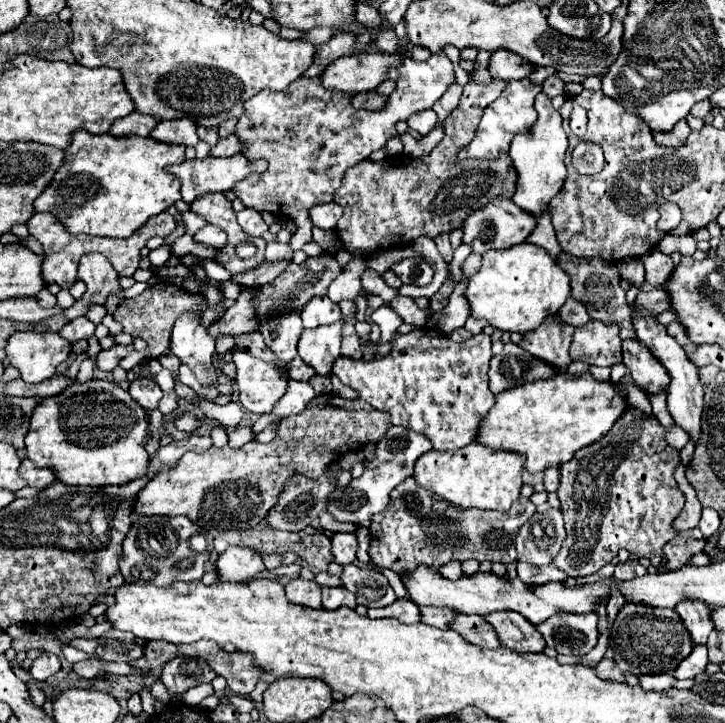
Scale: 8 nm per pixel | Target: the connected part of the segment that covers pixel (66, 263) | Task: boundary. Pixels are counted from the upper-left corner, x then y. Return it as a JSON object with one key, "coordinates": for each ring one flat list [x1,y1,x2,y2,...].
{"coordinates":[[35,212,35,214,29,218,27,228,29,228,29,234,35,236,35,238,43,244,43,254,45,254,45,260,43,260,43,280,45,280,47,284,57,282,61,288,71,288,71,284,75,282,79,258,83,256,83,252,91,252,91,250,93,250,93,248,91,248,93,238,73,236,73,234,69,234,69,232,59,224,59,220,55,220,53,214,41,214,41,212]]}

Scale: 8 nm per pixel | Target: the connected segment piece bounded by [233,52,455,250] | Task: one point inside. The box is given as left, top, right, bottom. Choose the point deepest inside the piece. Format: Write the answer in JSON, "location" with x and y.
{"location":[310,136]}

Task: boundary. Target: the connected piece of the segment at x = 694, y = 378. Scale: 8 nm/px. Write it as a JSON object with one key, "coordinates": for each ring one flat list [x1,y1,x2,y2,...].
{"coordinates":[[633,314,631,316,635,332,639,336,639,340,655,354,655,358,669,370,671,374,671,384,669,384,669,394,667,394,667,408,675,420,677,426,681,426,685,432,689,432,691,440,697,442,701,436,701,414,703,414,703,386,699,384,699,374,695,364,689,362,685,350,675,342,675,338,671,338,665,330,665,326,661,322,657,322,657,316,639,316]]}

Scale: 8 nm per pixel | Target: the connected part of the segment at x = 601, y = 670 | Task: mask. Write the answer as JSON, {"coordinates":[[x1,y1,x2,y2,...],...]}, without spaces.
{"coordinates":[[603,658,597,668,595,668,597,676,601,680,613,680,613,682,625,682,625,674,617,668,617,664,611,658]]}

